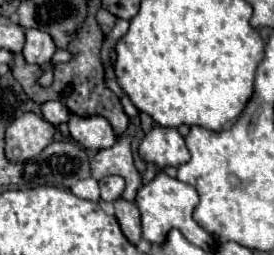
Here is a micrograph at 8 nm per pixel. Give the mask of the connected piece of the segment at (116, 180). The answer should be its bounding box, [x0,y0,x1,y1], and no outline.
[99,177,125,201]

